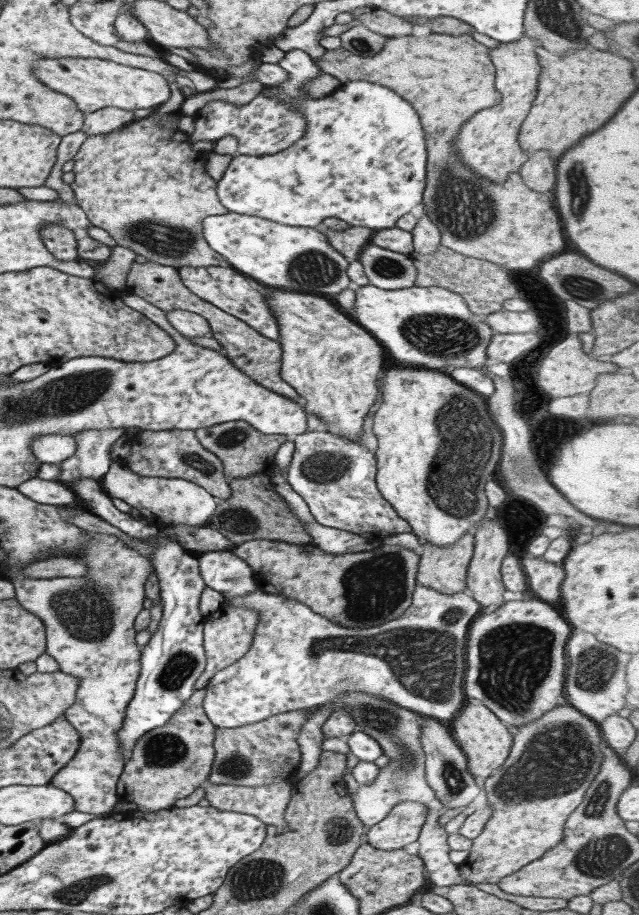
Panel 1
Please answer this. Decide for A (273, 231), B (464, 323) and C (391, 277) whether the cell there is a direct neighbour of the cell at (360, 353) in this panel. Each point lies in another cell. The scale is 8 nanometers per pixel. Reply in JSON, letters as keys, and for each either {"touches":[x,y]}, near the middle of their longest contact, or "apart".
{"A":{"touches":[291,290]},"B":{"touches":[369,334]},"C":"apart"}

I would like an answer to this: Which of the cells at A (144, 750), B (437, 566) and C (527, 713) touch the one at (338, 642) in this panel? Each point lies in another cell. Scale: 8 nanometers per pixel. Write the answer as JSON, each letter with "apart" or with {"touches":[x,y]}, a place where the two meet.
{"A":{"touches":[203,711]},"B":{"touches":[439,591]},"C":{"touches":[463,657]}}

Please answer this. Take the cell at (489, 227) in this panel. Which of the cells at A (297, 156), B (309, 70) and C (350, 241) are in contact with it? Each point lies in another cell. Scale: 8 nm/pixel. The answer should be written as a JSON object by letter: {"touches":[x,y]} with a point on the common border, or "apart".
{"A":{"touches":[403,100]},"B":{"touches":[305,81]},"C":"apart"}

